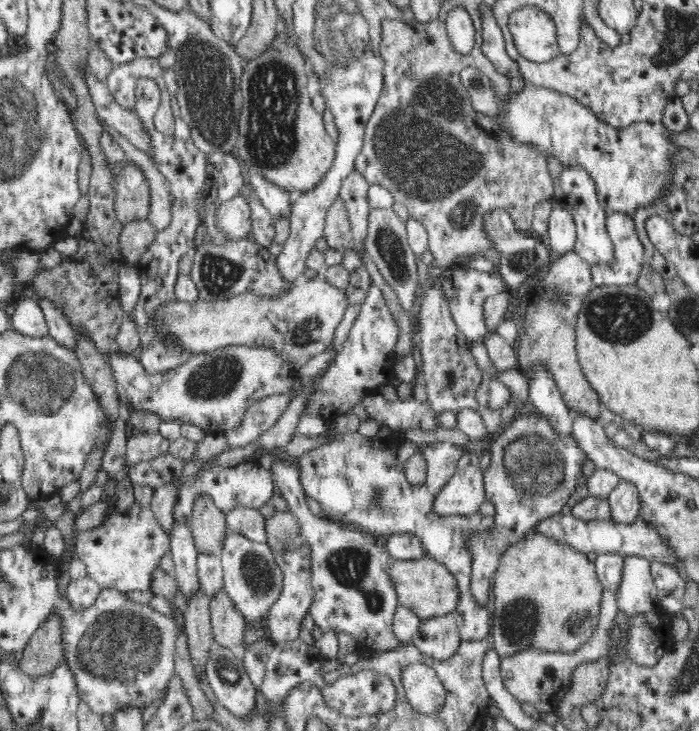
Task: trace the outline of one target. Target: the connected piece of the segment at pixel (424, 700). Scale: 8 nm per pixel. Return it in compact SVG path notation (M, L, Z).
M420 661L408 664L402 670L402 683L406 689L406 697L417 714L440 714L447 696L445 686L437 673Z

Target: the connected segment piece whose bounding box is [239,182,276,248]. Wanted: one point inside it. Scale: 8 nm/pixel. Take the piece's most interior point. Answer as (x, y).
(262, 224)

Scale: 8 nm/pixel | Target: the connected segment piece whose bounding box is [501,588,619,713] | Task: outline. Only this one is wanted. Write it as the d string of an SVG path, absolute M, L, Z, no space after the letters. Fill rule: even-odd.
M604 588L598 624L590 640L584 646L580 646L574 652L566 653L530 648L530 650L522 650L508 658L502 658L502 681L506 691L510 692L512 697L516 697L516 700L519 700L522 705L530 703L532 706L536 706L538 713L554 712L552 708L556 708L560 704L560 700L564 700L563 698L569 693L568 688L572 684L573 672L578 666L598 658L608 659L608 654L610 654L609 634L618 626L615 622L618 609L616 595ZM546 700L550 700L550 704L546 704Z

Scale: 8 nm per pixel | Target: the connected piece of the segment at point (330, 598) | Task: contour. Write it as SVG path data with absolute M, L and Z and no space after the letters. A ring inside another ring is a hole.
M274 457L274 463L269 469L277 493L287 500L288 510L298 519L301 526L301 535L305 543L311 546L311 583L314 589L313 601L308 610L315 625L324 633L328 630L346 632L356 640L359 648L366 652L376 651L380 654L390 653L402 646L394 634L393 616L399 606L397 594L393 587L392 578L389 578L389 564L392 562L387 550L376 546L376 537L364 531L356 532L356 528L346 524L332 524L329 518L318 518L312 514L308 506L305 492L299 482L297 468L285 466L282 461Z

